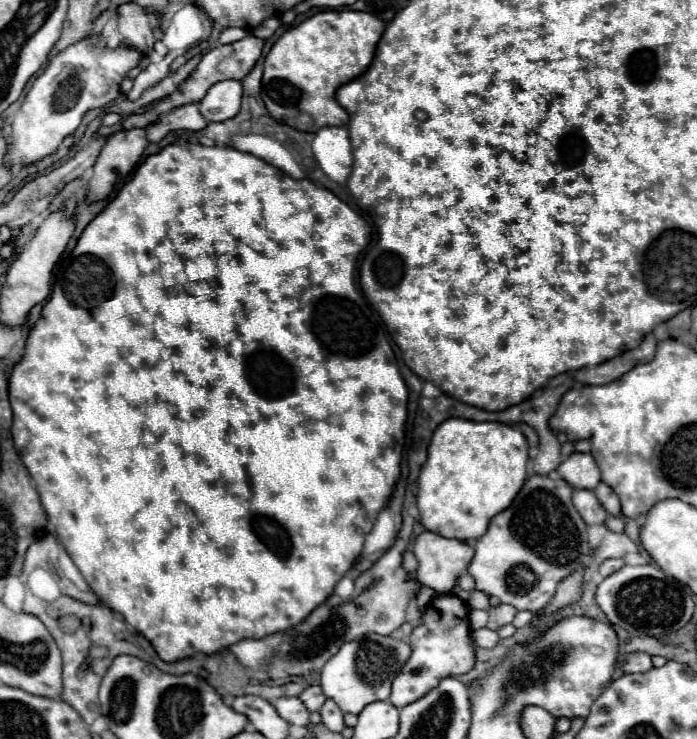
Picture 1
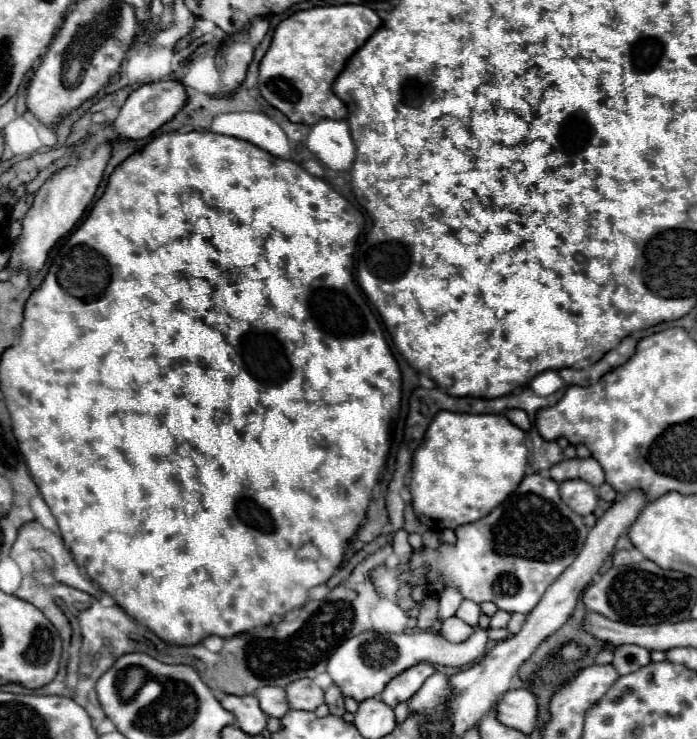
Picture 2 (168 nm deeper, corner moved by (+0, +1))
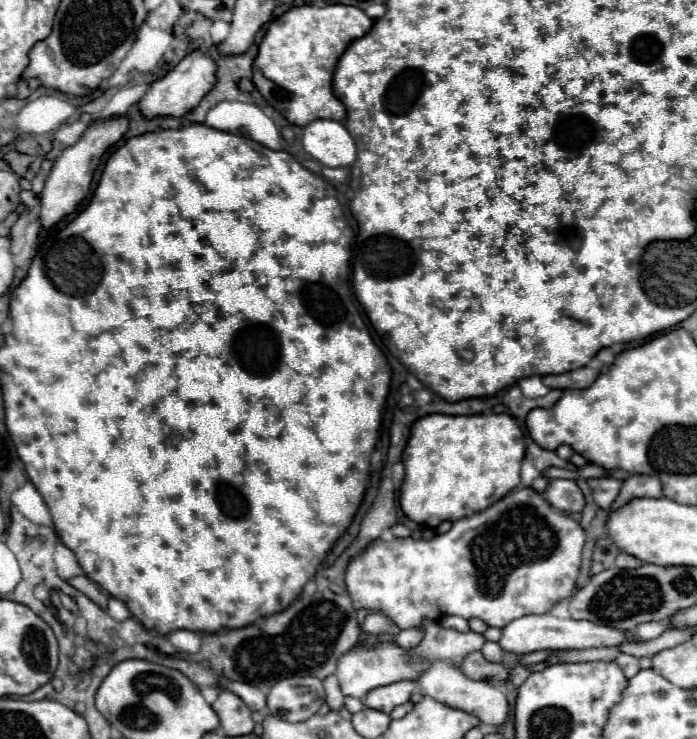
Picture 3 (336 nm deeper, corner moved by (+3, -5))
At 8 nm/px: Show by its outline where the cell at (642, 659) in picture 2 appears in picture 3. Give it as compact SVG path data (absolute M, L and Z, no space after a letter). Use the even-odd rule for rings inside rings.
M620 654L620 656L616 658L616 662L618 662L620 668L624 670L624 676L626 676L626 678L632 678L632 676L640 670L638 658L634 658L634 656L630 656L630 654Z

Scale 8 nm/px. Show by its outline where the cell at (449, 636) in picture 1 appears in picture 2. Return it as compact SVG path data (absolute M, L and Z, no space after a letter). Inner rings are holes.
M415 664L413 668L407 668L405 672L401 672L401 676L395 676L385 686L381 700L391 708L395 708L401 702L407 702L431 674L435 674L433 664Z

